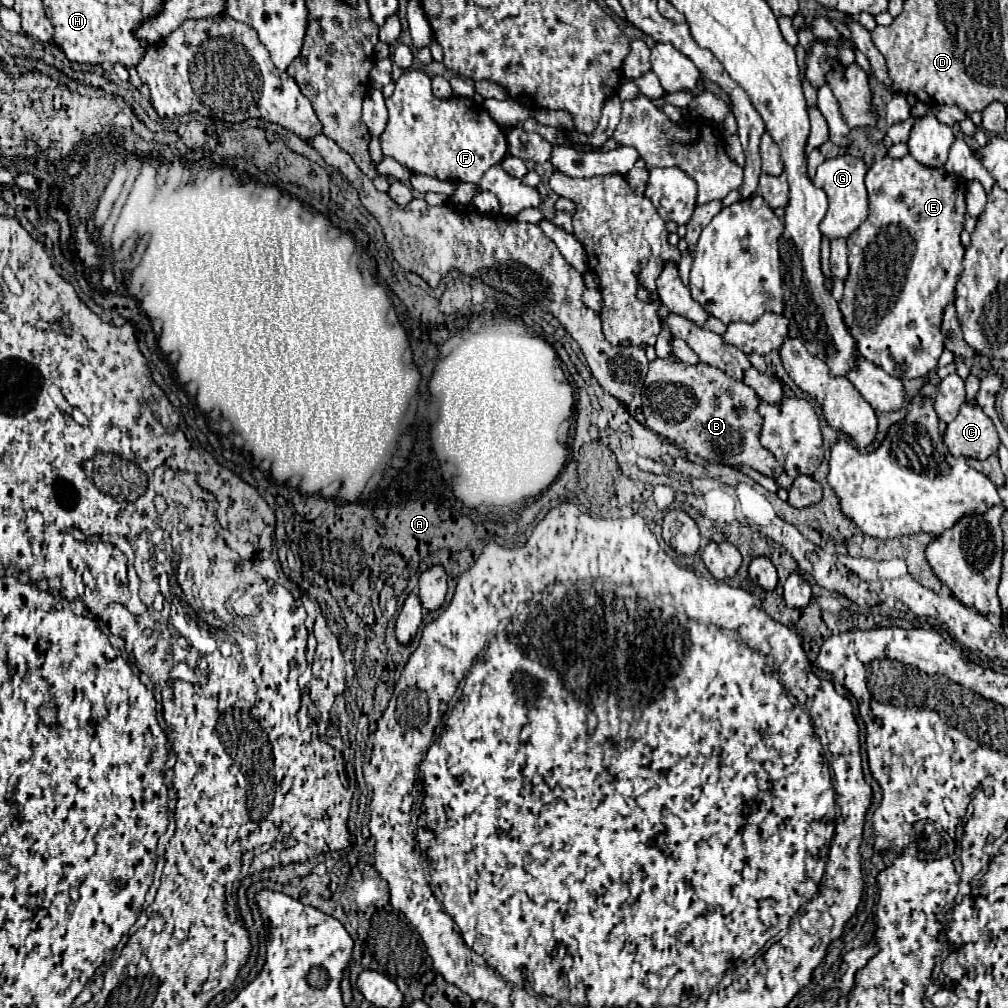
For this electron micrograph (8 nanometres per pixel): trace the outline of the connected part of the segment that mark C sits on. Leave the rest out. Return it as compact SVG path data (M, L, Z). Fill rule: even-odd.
M964 404L960 414L948 424L944 444L952 456L986 460L998 452L1000 438L994 422L976 404Z

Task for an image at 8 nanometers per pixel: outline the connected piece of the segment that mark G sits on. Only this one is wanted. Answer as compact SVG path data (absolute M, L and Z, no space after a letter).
M850 154L836 156L824 160L824 164L818 166L818 172L814 176L814 184L822 188L828 196L828 212L824 220L820 222L820 232L828 238L848 238L868 216L868 194L864 186L866 176L866 164L862 158L854 158Z

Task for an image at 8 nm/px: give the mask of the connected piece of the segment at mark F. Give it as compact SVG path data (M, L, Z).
M406 70L396 80L396 90L386 100L386 106L390 120L380 136L382 152L416 174L438 180L478 182L482 174L490 166L500 164L508 152L502 126L498 126L480 104L462 96L448 100L436 98L430 90L430 78L422 70Z

